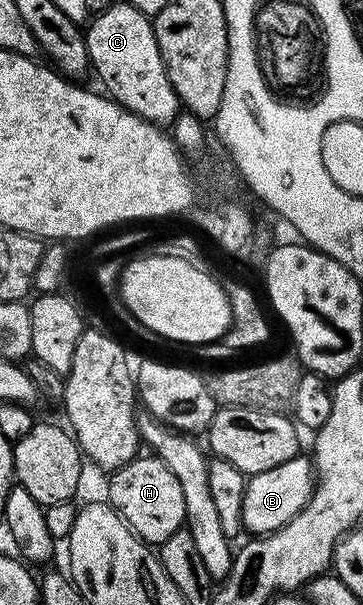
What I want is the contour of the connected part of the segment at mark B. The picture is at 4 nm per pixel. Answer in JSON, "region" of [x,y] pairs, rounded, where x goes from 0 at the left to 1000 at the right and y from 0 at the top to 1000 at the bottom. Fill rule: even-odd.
{"region":[[[826,752],[752,772],[752,779],[719,779],[683,793],[675,825],[669,826],[669,873],[691,884],[760,881],[793,868],[807,856],[846,835],[868,808],[873,790],[860,757]]]}

